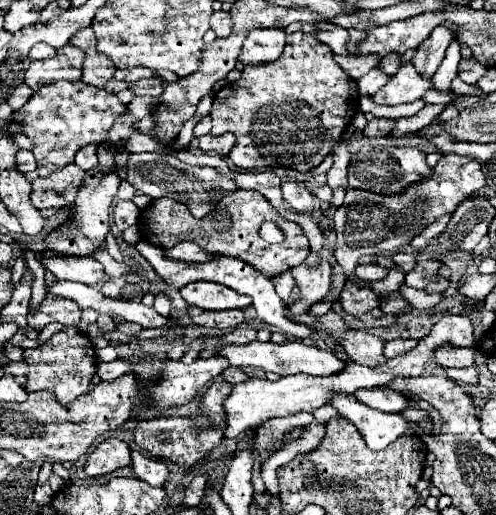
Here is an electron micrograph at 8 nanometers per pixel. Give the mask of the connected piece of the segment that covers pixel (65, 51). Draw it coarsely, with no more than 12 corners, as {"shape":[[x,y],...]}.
{"shape":[[58,49],[54,59],[32,61],[24,83],[36,91],[60,79],[78,81],[84,51]]}

